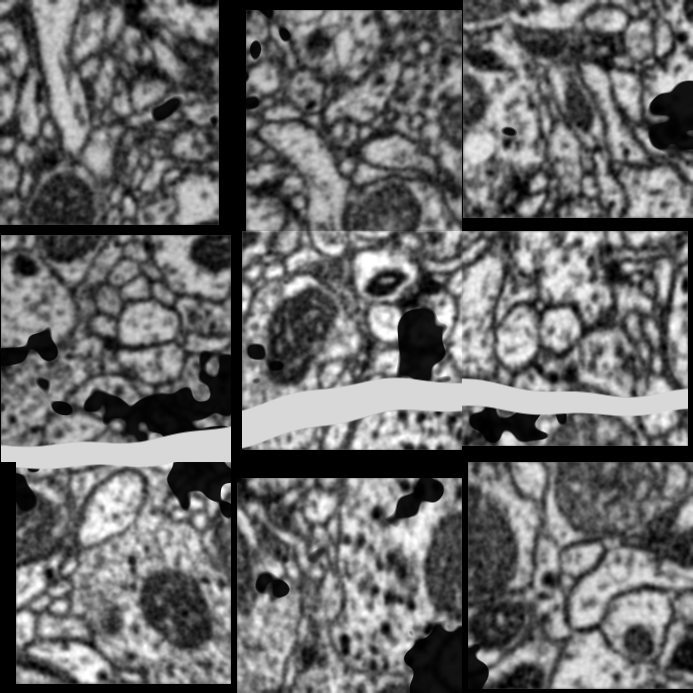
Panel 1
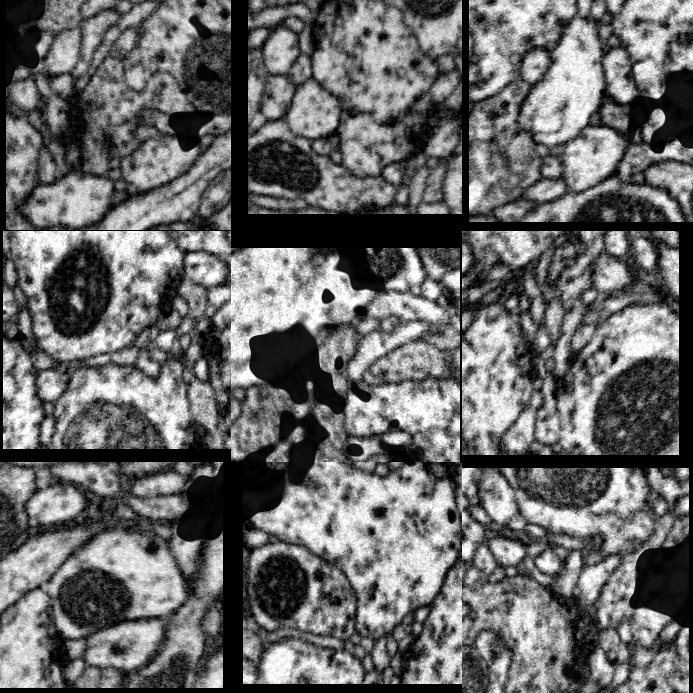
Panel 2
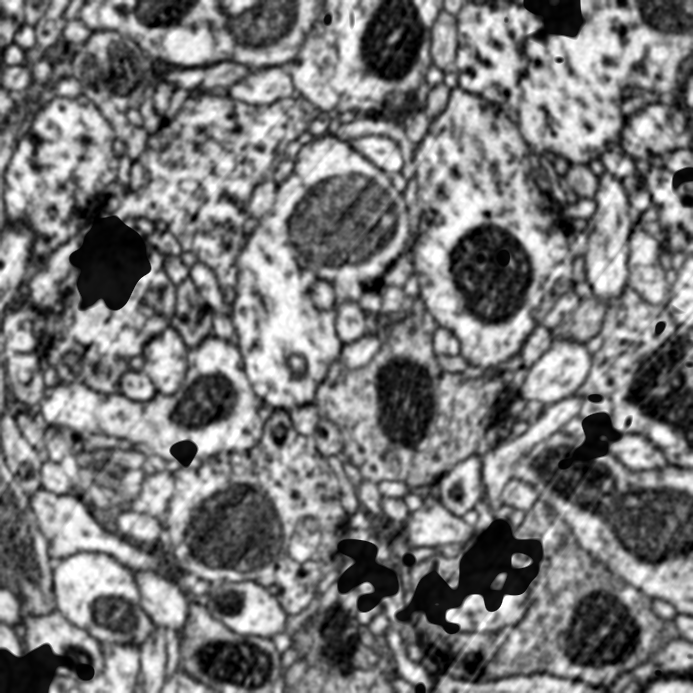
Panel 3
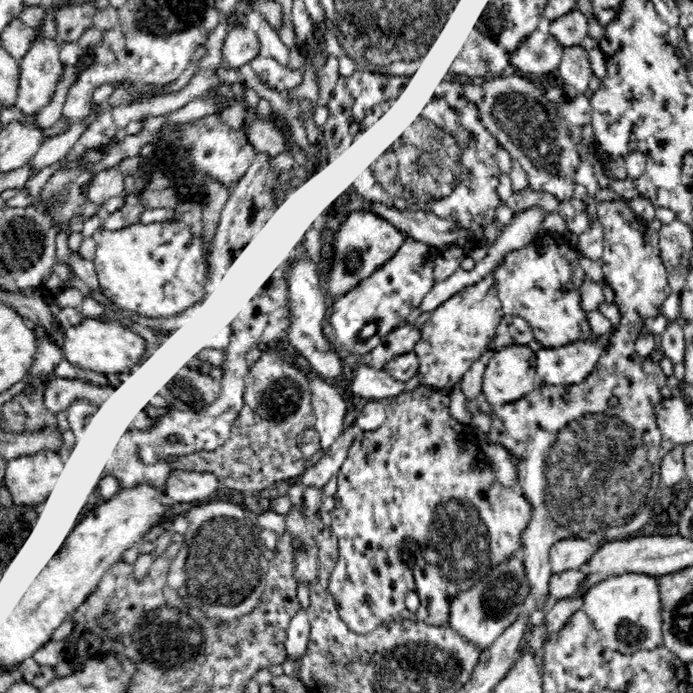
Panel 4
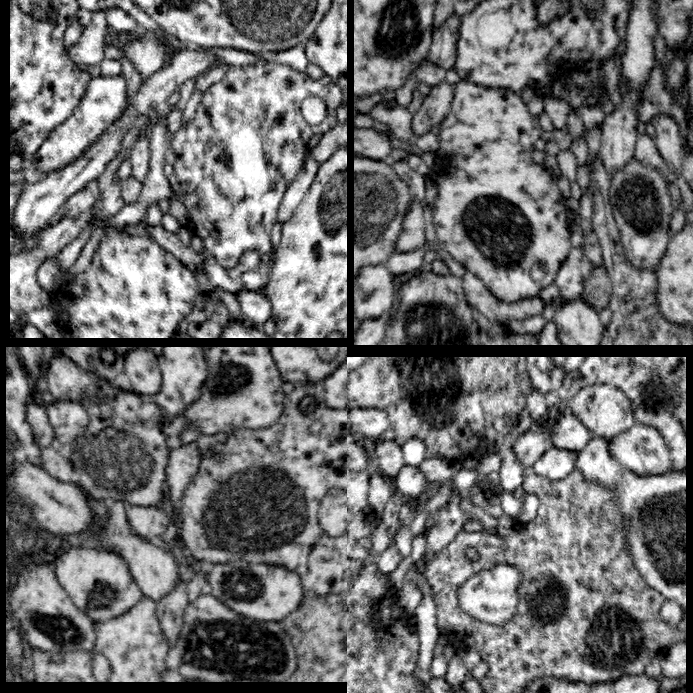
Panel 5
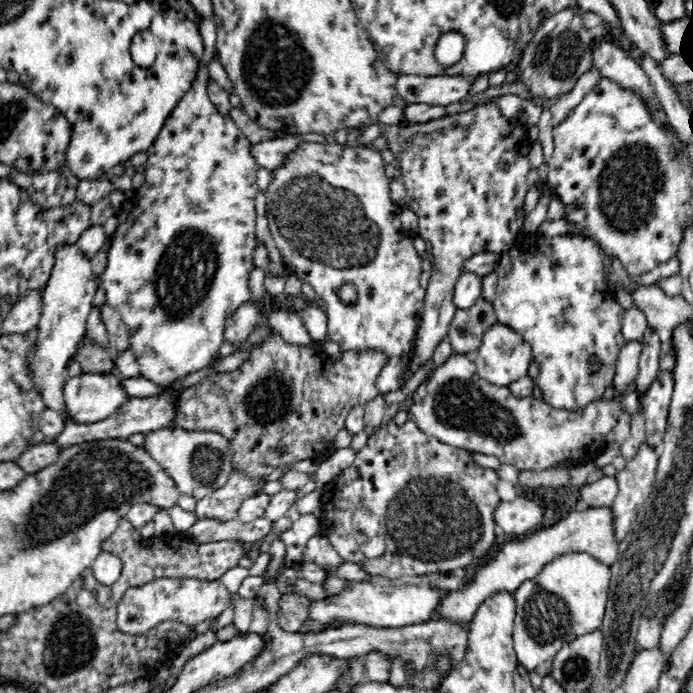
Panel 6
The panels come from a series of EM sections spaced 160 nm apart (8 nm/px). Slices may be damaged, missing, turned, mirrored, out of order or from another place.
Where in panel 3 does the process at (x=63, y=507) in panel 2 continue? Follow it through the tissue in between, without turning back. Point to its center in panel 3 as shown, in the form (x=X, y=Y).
(x=141, y=528)

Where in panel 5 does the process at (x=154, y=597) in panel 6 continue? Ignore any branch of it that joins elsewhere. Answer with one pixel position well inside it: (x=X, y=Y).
(x=491, y=597)

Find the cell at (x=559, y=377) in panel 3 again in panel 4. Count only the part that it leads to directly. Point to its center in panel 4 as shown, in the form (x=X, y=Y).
(x=107, y=347)

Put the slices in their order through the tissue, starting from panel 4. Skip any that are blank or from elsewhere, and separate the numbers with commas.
4, 1, 5, 3, 6, 2

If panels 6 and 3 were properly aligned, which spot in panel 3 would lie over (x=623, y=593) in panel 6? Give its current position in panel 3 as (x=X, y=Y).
(x=44, y=583)

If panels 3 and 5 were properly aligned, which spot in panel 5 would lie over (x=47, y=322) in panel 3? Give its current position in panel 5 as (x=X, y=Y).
(x=55, y=302)

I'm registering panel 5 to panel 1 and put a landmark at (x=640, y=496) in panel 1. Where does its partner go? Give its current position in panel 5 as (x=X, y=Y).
(x=81, y=473)

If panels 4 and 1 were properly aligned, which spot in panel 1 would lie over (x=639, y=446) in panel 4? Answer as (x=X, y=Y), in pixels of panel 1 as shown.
(x=637, y=437)

